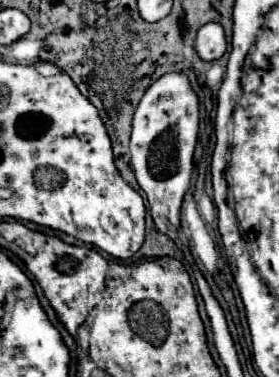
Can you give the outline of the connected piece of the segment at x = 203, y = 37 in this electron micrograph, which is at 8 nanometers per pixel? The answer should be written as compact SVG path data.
M207 23L199 29L195 51L203 61L217 61L227 51L227 41L223 27L219 23Z

